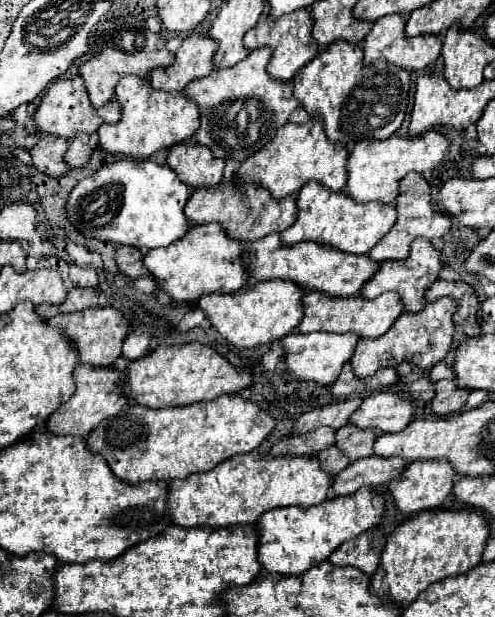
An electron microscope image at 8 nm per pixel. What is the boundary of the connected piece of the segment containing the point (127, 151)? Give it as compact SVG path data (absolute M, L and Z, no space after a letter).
M125 75L115 87L115 97L121 105L121 119L113 125L105 123L97 129L99 147L107 153L123 153L127 157L149 157L159 149L173 147L189 139L199 125L199 109L181 93L155 91L145 77Z

